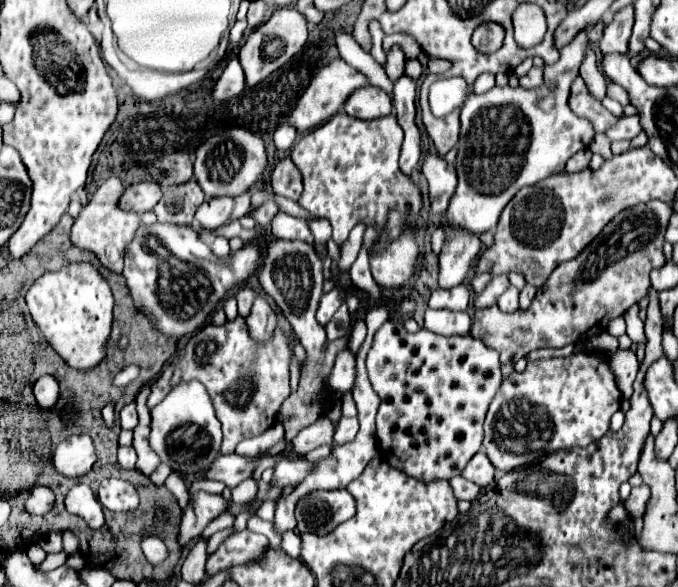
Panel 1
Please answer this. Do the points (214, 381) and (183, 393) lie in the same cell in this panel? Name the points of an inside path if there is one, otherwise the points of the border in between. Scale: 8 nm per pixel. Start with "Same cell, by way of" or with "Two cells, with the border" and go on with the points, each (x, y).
Two cells, with the border (151, 409), (162, 402), (169, 394), (169, 391), (178, 386), (178, 384), (197, 380), (208, 391), (216, 416), (221, 422), (223, 437)

